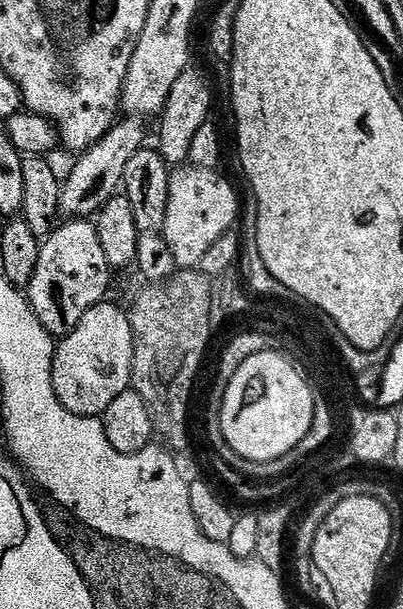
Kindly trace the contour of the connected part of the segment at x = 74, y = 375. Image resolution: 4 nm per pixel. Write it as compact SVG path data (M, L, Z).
M93 305L77 326L56 342L53 350L53 393L67 411L80 417L100 418L111 407L111 399L131 385L133 332L128 316L113 305Z

